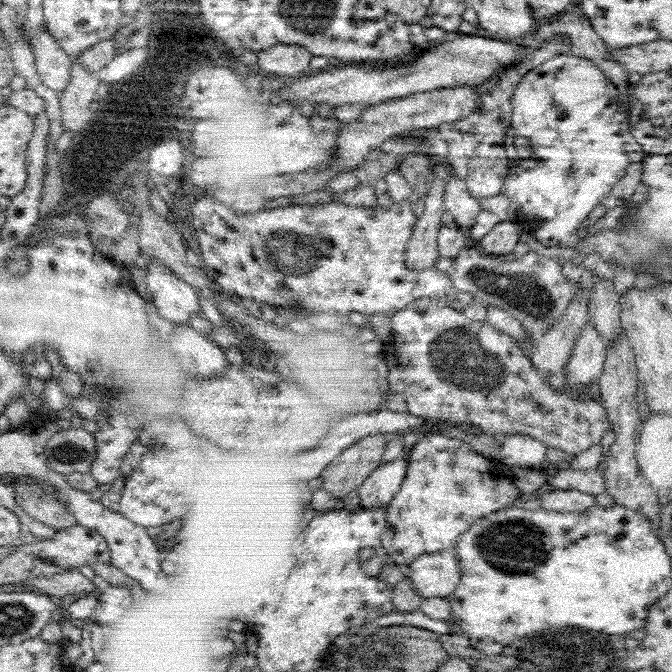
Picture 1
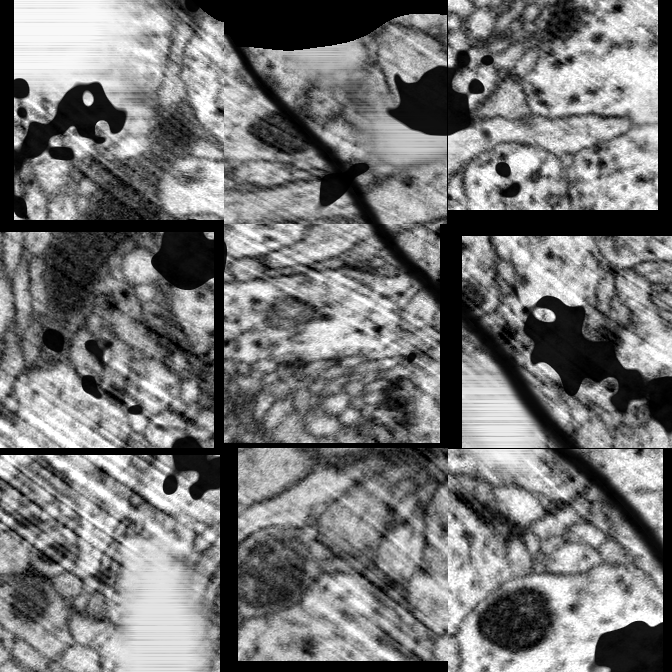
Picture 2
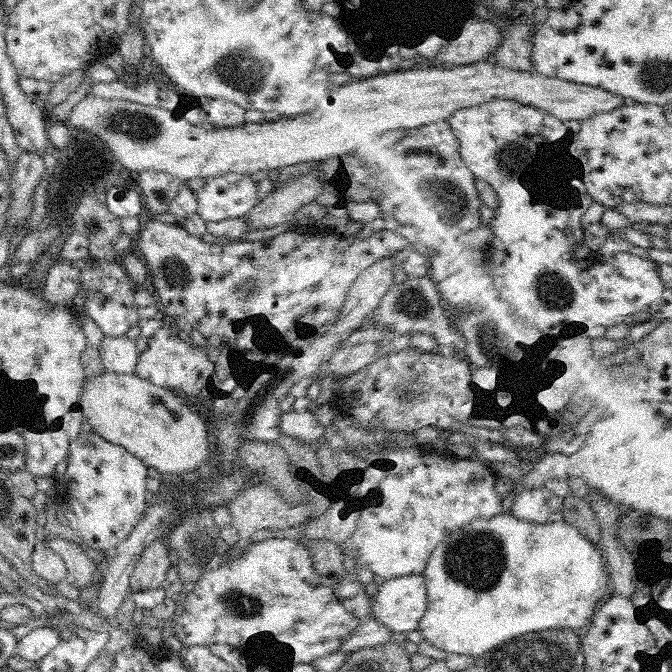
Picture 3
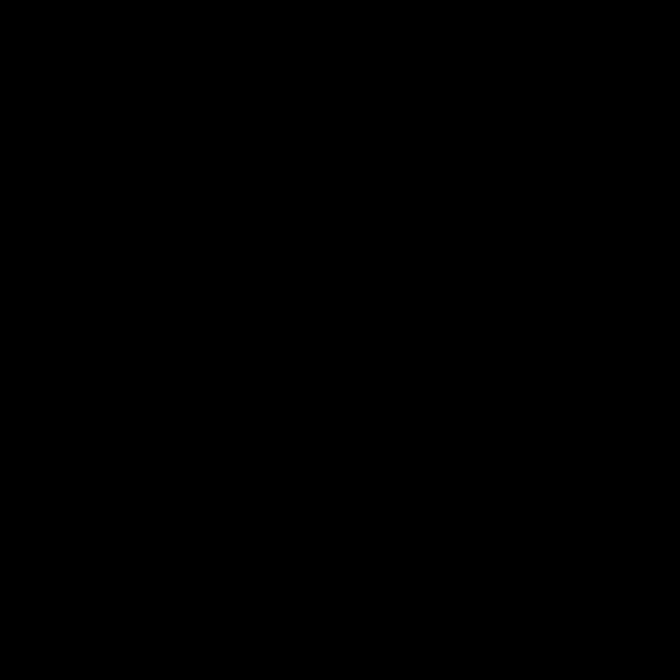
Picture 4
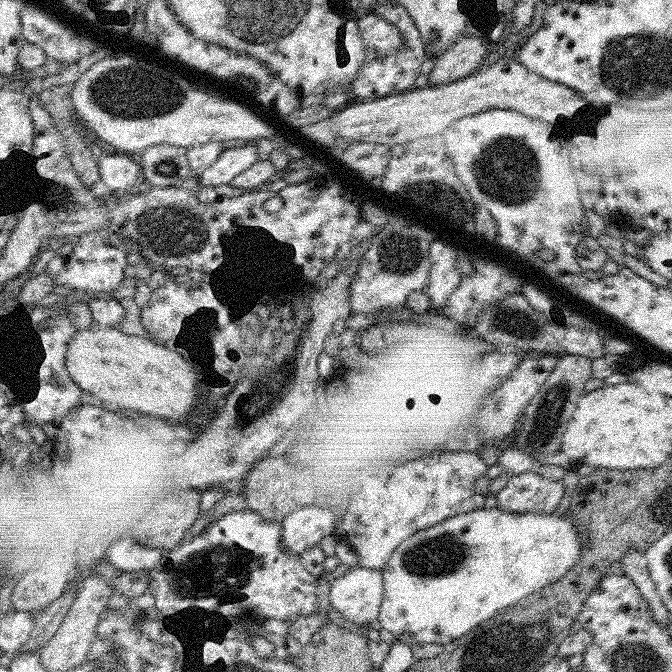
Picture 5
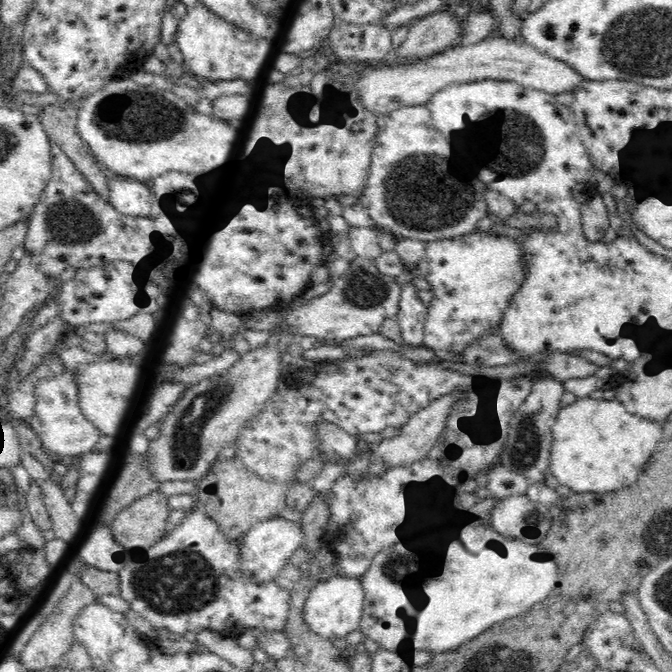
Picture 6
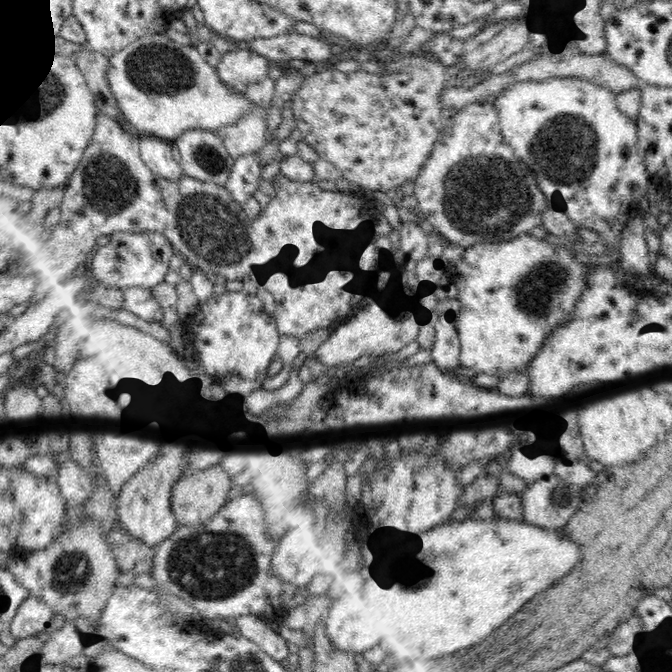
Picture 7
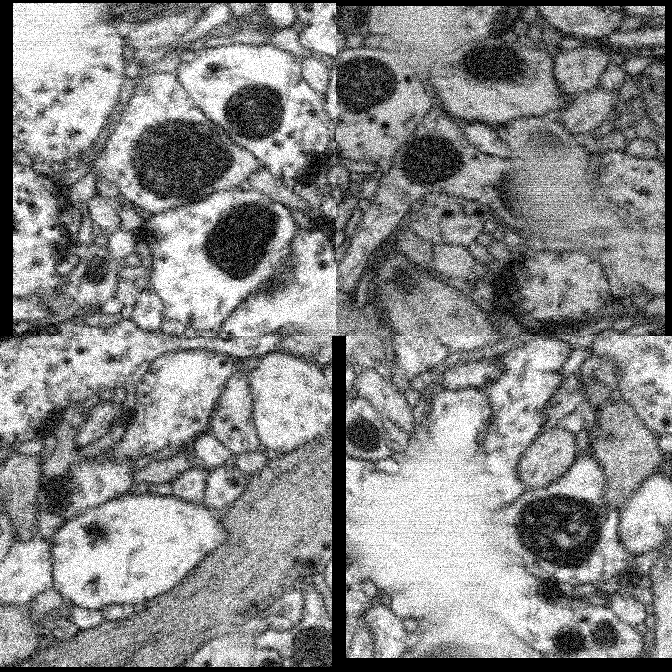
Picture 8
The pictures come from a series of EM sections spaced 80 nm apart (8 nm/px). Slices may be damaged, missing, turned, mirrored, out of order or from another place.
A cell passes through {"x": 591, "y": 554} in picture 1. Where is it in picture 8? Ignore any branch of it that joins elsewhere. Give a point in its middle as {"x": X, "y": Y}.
{"x": 137, "y": 548}

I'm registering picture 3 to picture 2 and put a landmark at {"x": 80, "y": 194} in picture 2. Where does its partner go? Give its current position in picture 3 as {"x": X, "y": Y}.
{"x": 50, "y": 138}

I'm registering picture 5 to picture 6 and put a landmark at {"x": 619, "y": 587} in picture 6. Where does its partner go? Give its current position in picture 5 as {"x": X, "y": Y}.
{"x": 626, "y": 555}

